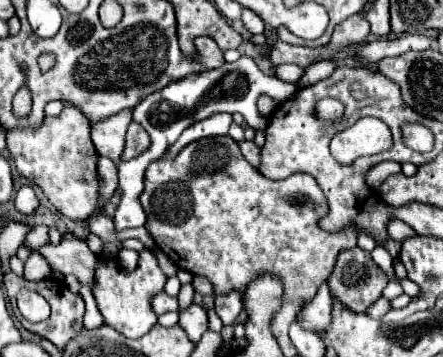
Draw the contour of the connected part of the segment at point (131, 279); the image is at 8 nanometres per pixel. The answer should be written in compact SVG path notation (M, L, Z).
M143 250L139 256L139 266L135 272L127 272L119 266L119 262L103 260L99 258L97 270L95 270L95 290L93 296L97 300L97 306L101 314L105 316L105 322L113 326L117 332L121 332L127 338L141 338L147 334L155 324L157 316L153 314L149 306L149 296L163 290L167 276L157 266L157 260L149 250Z

